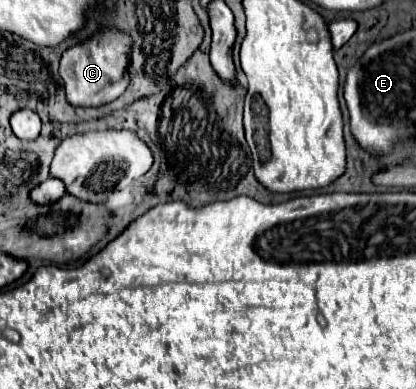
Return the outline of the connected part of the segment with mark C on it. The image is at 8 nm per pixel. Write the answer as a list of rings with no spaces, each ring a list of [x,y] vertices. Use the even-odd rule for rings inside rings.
[[[104,30],[94,38],[68,48],[60,60],[60,78],[64,82],[66,98],[72,106],[98,108],[116,100],[130,80],[122,80],[130,56],[130,36],[118,30]]]

